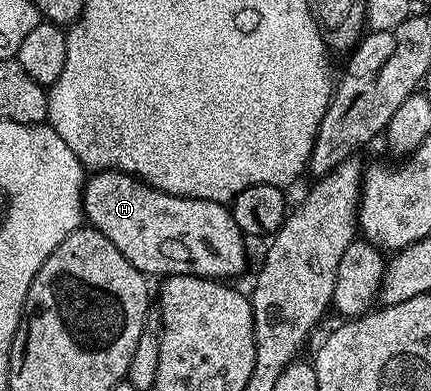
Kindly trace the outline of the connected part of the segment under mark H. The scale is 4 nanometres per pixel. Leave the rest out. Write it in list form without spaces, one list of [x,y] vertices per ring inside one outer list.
[[[99,170],[85,179],[82,212],[93,229],[108,236],[124,257],[147,276],[195,274],[198,278],[234,280],[230,278],[246,266],[247,239],[220,202],[165,194],[132,174]]]

